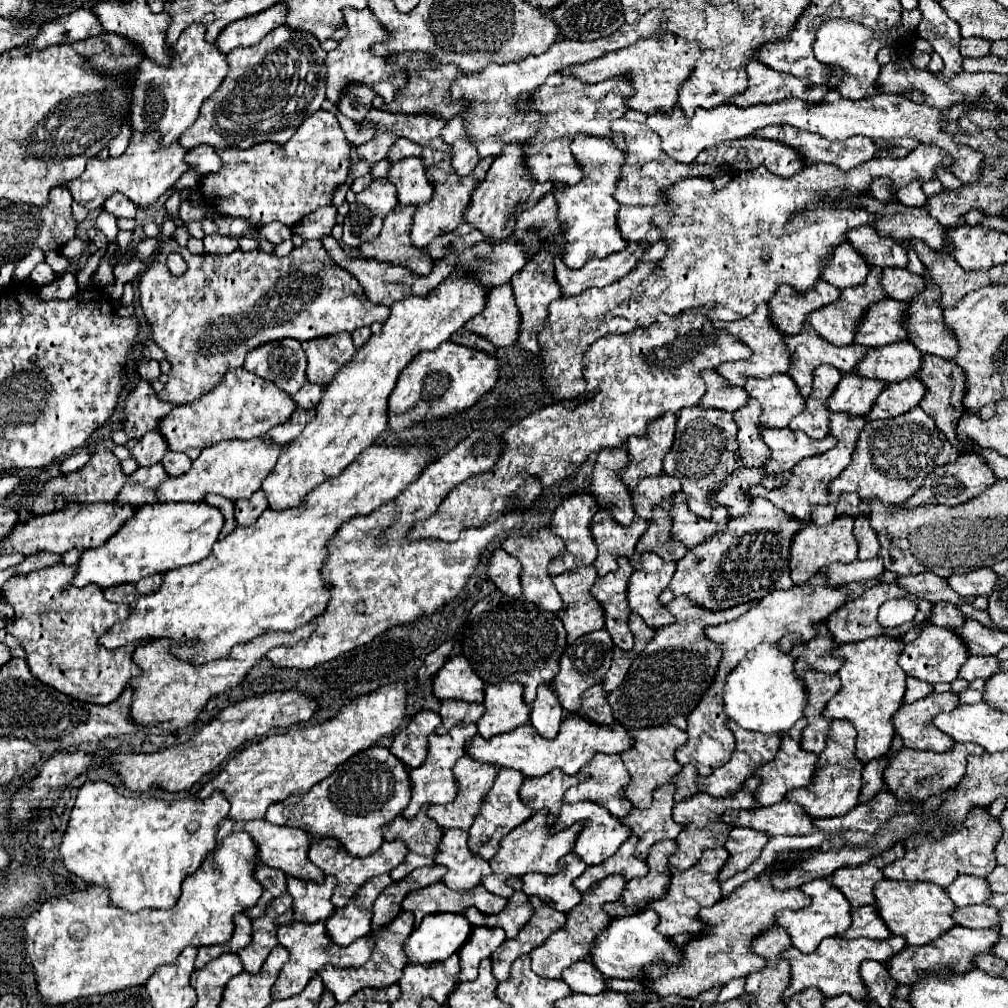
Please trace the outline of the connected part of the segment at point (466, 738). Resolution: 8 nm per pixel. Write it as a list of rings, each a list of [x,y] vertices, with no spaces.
[[[459,723],[455,725],[449,733],[445,735],[431,735],[429,737],[429,755],[425,759],[425,763],[417,769],[409,769],[409,775],[411,775],[411,781],[413,781],[413,797],[405,809],[405,817],[411,819],[419,813],[419,809],[423,807],[423,803],[449,803],[457,797],[459,793],[459,783],[453,775],[453,765],[457,763],[459,757],[465,755],[465,747],[467,743],[477,735],[477,725],[475,723]]]

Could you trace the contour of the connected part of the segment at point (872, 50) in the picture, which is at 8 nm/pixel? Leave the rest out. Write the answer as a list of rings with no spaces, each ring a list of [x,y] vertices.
[[[917,7],[911,9],[911,11],[902,11],[904,24],[897,31],[887,31],[887,33],[877,33],[871,31],[871,29],[861,29],[861,25],[853,25],[853,21],[841,21],[841,19],[823,23],[823,27],[817,31],[817,39],[815,39],[813,51],[815,51],[815,57],[819,61],[835,65],[835,67],[839,67],[843,71],[841,81],[833,89],[837,93],[841,93],[843,97],[847,97],[847,99],[863,99],[863,97],[875,95],[877,93],[875,81],[879,77],[879,63],[875,59],[877,51],[891,45],[898,38],[904,36],[904,33],[905,37],[907,37],[909,29],[915,31],[919,19],[921,19],[921,13],[919,13]]]

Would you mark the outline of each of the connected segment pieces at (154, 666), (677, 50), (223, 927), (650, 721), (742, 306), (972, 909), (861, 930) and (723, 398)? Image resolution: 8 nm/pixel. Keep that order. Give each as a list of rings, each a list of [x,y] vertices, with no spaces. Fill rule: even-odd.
[[[317,617],[291,633],[267,633],[265,637],[257,637],[257,641],[237,645],[231,649],[229,659],[215,659],[205,665],[195,665],[191,661],[181,661],[179,657],[175,657],[171,649],[181,645],[181,641],[153,639],[147,645],[137,647],[133,651],[133,661],[143,669],[143,673],[129,683],[135,689],[131,705],[133,721],[141,725],[157,725],[165,731],[177,731],[191,725],[201,713],[201,709],[209,703],[209,699],[241,685],[253,665],[257,665],[269,649],[279,645],[295,645],[297,641],[313,635],[313,629],[317,629]]]
[[[667,35],[663,41],[655,39],[641,39],[629,47],[623,47],[619,51],[607,53],[605,57],[597,61],[589,61],[585,65],[573,65],[569,69],[563,69],[563,73],[573,73],[581,77],[581,81],[597,83],[605,81],[607,77],[615,77],[625,73],[635,87],[635,95],[629,99],[629,107],[641,113],[665,113],[667,117],[677,107],[679,87],[691,77],[695,65],[699,61],[699,45],[695,41],[685,41],[681,37]]]
[[[233,831],[205,857],[201,867],[183,881],[183,893],[177,905],[167,911],[141,909],[137,913],[129,913],[113,905],[109,899],[109,889],[101,885],[89,885],[83,891],[73,891],[69,895],[45,901],[41,909],[37,909],[25,923],[25,947],[35,967],[37,991],[43,1001],[59,1005],[77,997],[113,993],[117,989],[141,985],[153,975],[155,967],[173,963],[187,945],[225,945],[225,941],[233,937],[233,917],[253,907],[263,895],[263,887],[255,879],[255,871],[261,865],[261,861],[257,861],[257,853],[259,849],[247,831]]]
[[[675,597],[671,603],[667,603],[667,609],[677,621],[657,629],[655,639],[633,661],[621,687],[609,693],[615,721],[627,729],[653,725],[677,725],[679,729],[687,729],[687,715],[697,707],[703,693],[711,687],[723,655],[721,645],[705,637],[705,627],[737,619],[753,605],[755,603],[745,603],[733,609],[711,611],[695,605],[689,597]]]
[[[919,143],[907,157],[895,159],[869,159],[849,171],[839,169],[829,163],[813,163],[805,167],[805,173],[797,173],[797,177],[777,177],[769,173],[763,165],[735,175],[721,191],[713,189],[711,177],[689,177],[677,181],[669,193],[665,193],[667,203],[673,203],[673,211],[661,211],[653,217],[653,223],[663,229],[663,239],[669,243],[669,253],[659,261],[659,271],[643,281],[643,299],[632,297],[617,307],[619,315],[627,315],[628,320],[637,321],[641,327],[648,327],[656,322],[659,313],[681,315],[687,309],[703,309],[709,307],[709,317],[713,321],[735,321],[751,311],[763,301],[769,301],[781,283],[791,285],[799,291],[809,291],[819,279],[827,263],[833,259],[835,249],[847,241],[847,233],[859,225],[869,225],[877,219],[877,213],[857,207],[859,197],[871,193],[873,179],[887,177],[891,181],[889,191],[895,191],[911,181],[927,183],[937,181],[937,169],[951,169],[949,155],[933,145]],[[841,189],[843,193],[837,199],[829,199],[829,191]]]
[[[969,905],[969,907],[959,907],[955,911],[955,921],[965,927],[981,929],[981,927],[997,927],[1001,917],[999,909],[991,905]]]
[[[863,905],[853,909],[853,925],[849,933],[845,933],[847,939],[855,937],[867,937],[867,939],[887,939],[891,931],[887,929],[885,921],[879,915],[877,905]]]
[[[705,369],[705,373],[701,373],[701,377],[705,377],[705,383],[707,383],[705,397],[701,397],[701,401],[699,401],[701,407],[715,407],[715,409],[725,409],[725,411],[733,413],[751,399],[743,387],[729,385],[713,369]]]

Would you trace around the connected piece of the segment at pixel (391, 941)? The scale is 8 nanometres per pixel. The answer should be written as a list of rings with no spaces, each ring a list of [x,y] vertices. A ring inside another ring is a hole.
[[[399,911],[399,915],[393,919],[393,925],[389,929],[381,927],[377,931],[377,945],[373,949],[371,959],[363,967],[349,967],[349,969],[339,969],[339,967],[325,967],[321,969],[321,979],[325,983],[325,989],[335,995],[339,1003],[345,1003],[353,993],[365,989],[365,987],[389,987],[401,979],[403,967],[407,965],[407,955],[405,955],[405,941],[413,933],[413,913],[409,911]]]

